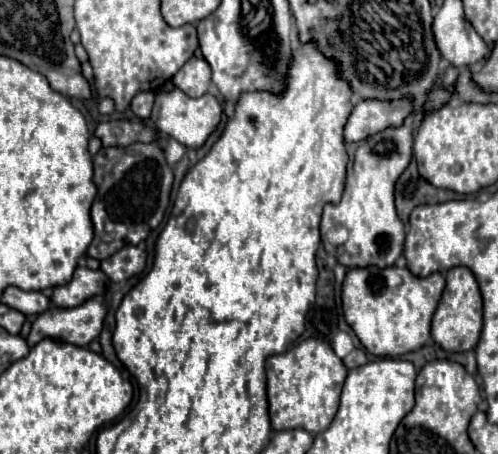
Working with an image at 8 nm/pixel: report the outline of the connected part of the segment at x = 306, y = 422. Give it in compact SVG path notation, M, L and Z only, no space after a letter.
M306 339L286 353L272 355L266 361L268 377L268 403L270 421L276 431L282 429L306 429L310 433L320 433L330 427L334 413L338 411L340 391L346 381L346 365L336 357L334 349L320 339Z

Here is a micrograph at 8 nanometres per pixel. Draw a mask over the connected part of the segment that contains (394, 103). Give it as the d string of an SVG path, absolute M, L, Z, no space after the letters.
M408 97L382 101L382 99L362 99L356 103L354 111L348 117L348 123L344 127L344 139L346 143L362 141L370 135L388 127L398 127L402 121L414 111L414 101Z

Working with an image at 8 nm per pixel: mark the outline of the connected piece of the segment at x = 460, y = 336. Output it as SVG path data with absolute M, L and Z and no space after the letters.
M452 267L446 275L446 287L432 319L432 337L446 351L470 351L476 347L482 331L482 295L474 273L468 267Z

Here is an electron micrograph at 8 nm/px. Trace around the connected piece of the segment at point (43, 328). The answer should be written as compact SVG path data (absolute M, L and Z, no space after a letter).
M92 297L74 309L52 307L38 315L26 341L30 347L34 347L38 341L50 337L58 343L86 347L94 337L98 337L104 315L106 307L102 305L102 297Z

